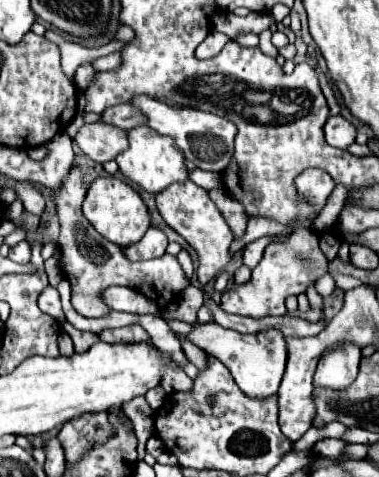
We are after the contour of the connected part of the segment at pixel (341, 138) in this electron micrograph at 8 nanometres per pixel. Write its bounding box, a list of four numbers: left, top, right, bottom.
[323,116,355,148]

